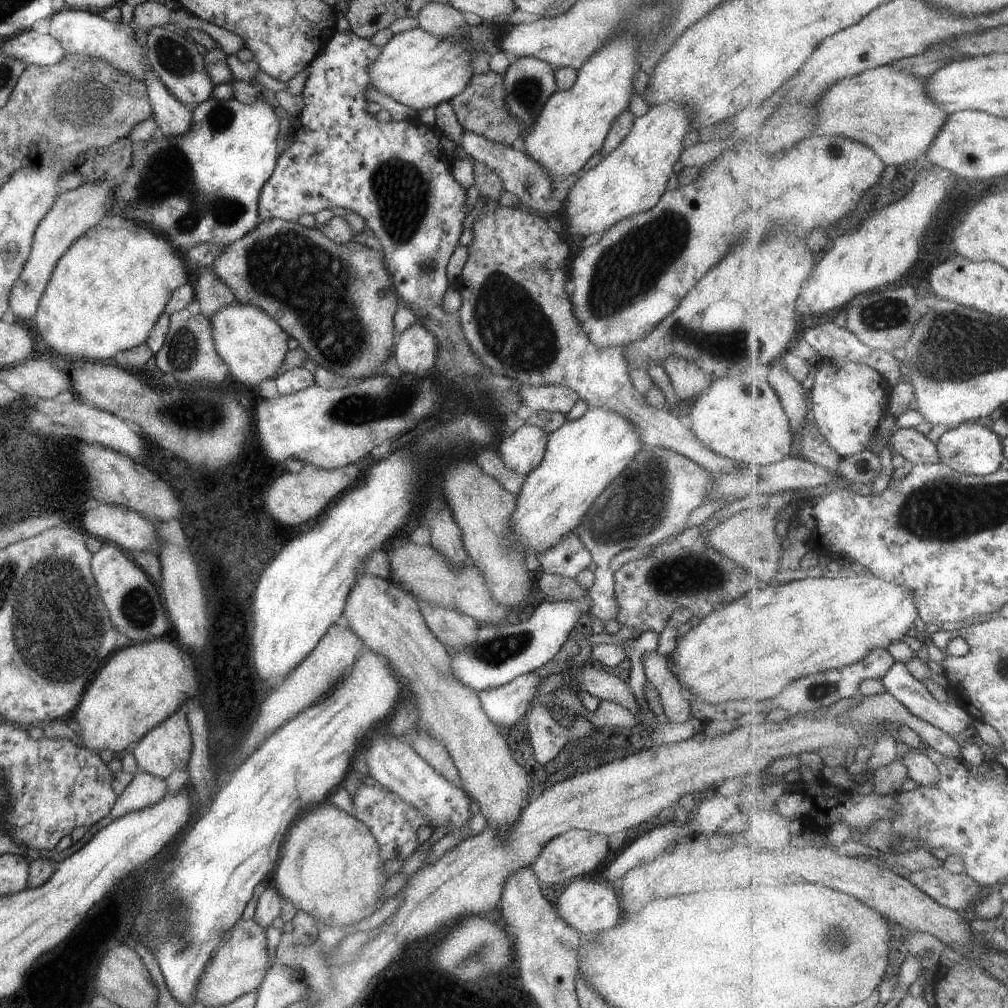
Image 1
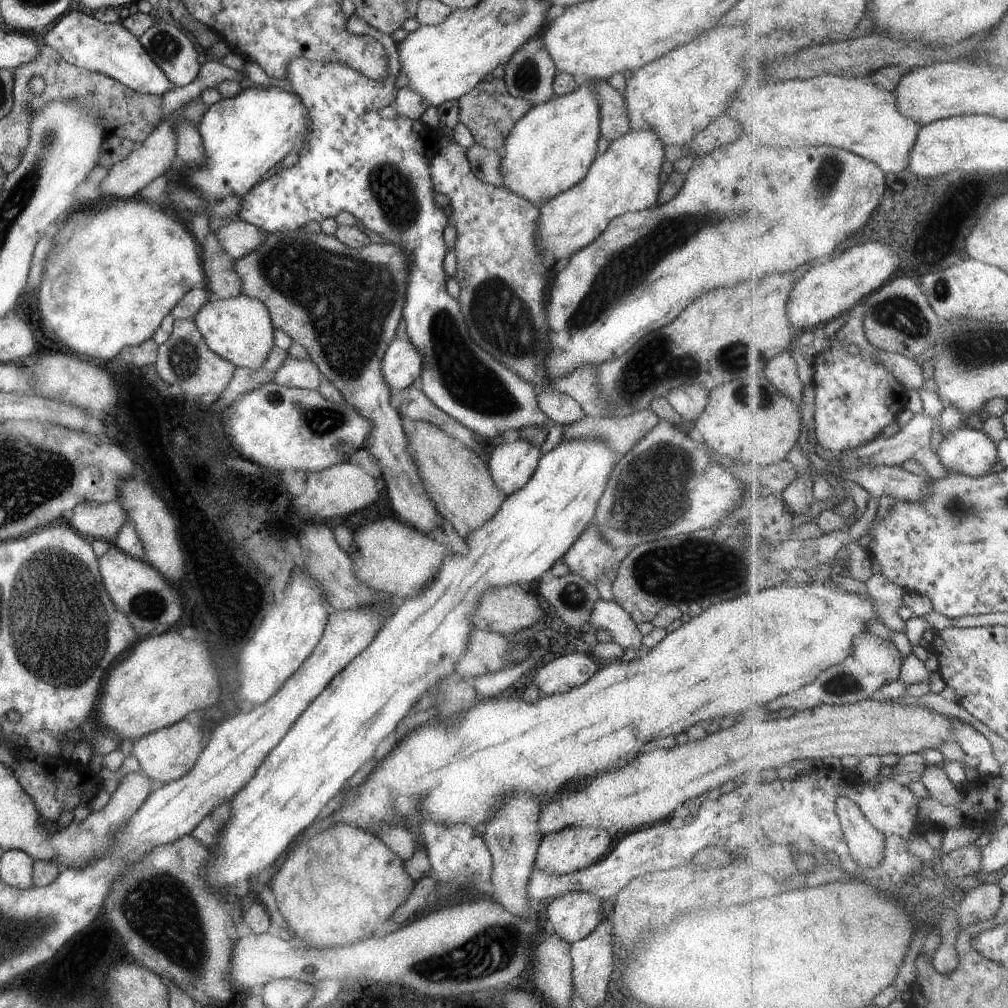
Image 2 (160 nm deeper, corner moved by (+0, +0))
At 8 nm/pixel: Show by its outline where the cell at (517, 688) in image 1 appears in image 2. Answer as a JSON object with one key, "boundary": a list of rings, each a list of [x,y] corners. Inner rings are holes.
{"boundary":[[[573,651],[571,654],[558,655],[549,660],[532,674],[524,675],[530,679],[542,695],[564,693],[568,688],[583,684],[592,674],[597,665],[589,655]]]}

